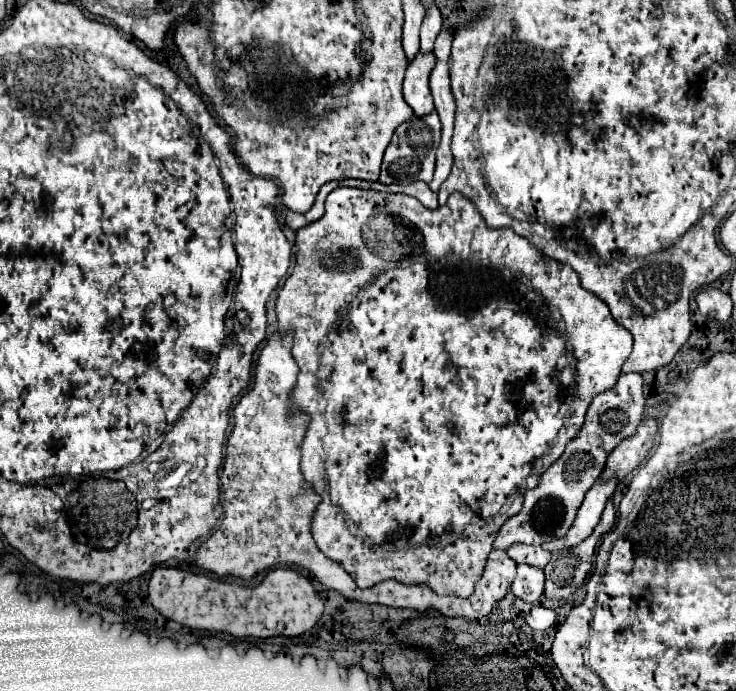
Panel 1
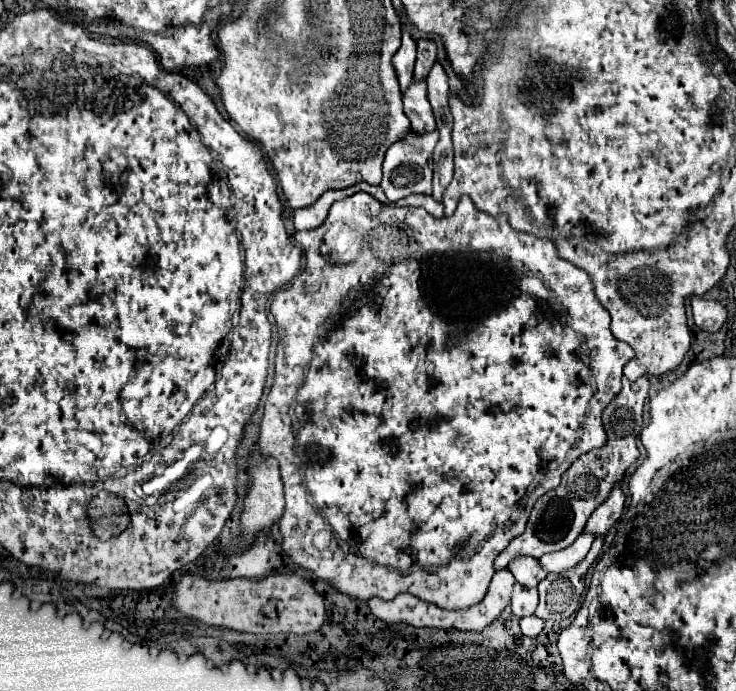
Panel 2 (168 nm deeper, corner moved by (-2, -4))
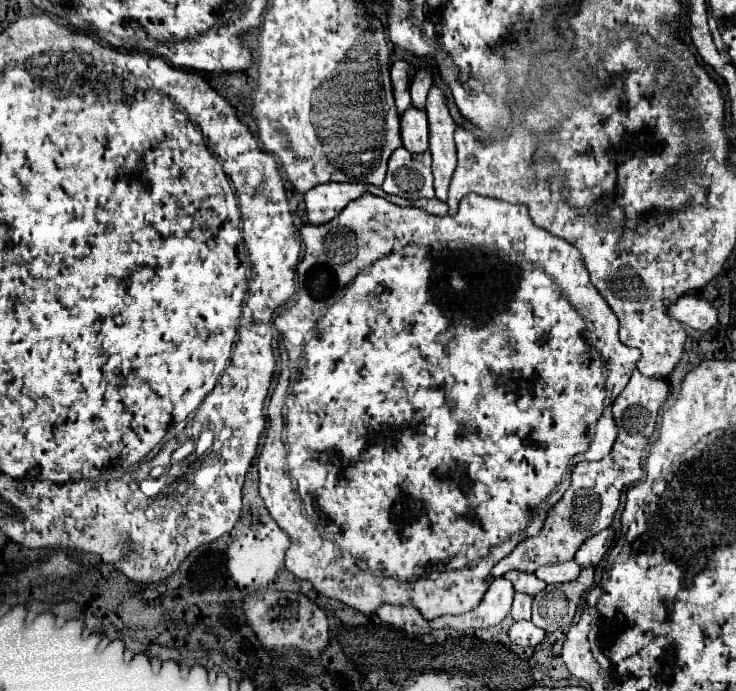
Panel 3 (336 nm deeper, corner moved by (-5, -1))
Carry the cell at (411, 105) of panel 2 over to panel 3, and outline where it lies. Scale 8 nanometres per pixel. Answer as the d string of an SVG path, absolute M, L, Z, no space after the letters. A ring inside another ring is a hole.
M409 108L401 116L401 140L403 148L407 148L413 154L421 154L429 146L429 126L427 126L427 116L425 110Z

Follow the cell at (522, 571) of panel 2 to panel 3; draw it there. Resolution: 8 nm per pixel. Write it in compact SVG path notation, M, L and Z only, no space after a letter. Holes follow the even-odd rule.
M517 570L505 572L505 578L513 584L513 588L517 592L523 592L523 594L529 594L529 596L535 596L537 592L541 592L547 586L535 574L525 574L525 572L517 572Z

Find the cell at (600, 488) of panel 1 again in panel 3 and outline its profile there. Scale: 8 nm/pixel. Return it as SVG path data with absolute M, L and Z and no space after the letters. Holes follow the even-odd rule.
M569 560L565 564L549 564L549 566L541 566L535 576L547 584L563 584L563 582L571 582L579 576L579 566L575 560Z

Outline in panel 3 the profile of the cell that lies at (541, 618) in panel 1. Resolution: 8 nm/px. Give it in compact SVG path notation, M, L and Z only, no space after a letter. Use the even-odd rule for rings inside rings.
M515 622L509 628L509 640L517 646L537 646L545 638L545 632L533 622Z

